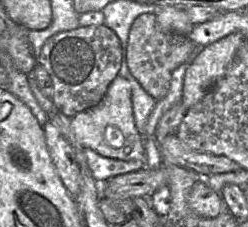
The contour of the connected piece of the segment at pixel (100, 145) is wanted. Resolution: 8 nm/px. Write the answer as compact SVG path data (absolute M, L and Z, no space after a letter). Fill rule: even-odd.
M116 76L109 84L106 94L96 106L74 115L71 118L71 129L76 141L83 148L90 148L107 158L142 161L145 167L143 136L135 126L131 87L125 78Z

